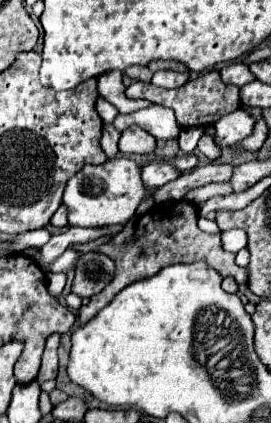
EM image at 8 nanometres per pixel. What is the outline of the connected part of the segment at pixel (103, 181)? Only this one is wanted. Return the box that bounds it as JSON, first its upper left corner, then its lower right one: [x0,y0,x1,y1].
[63,158,147,226]

